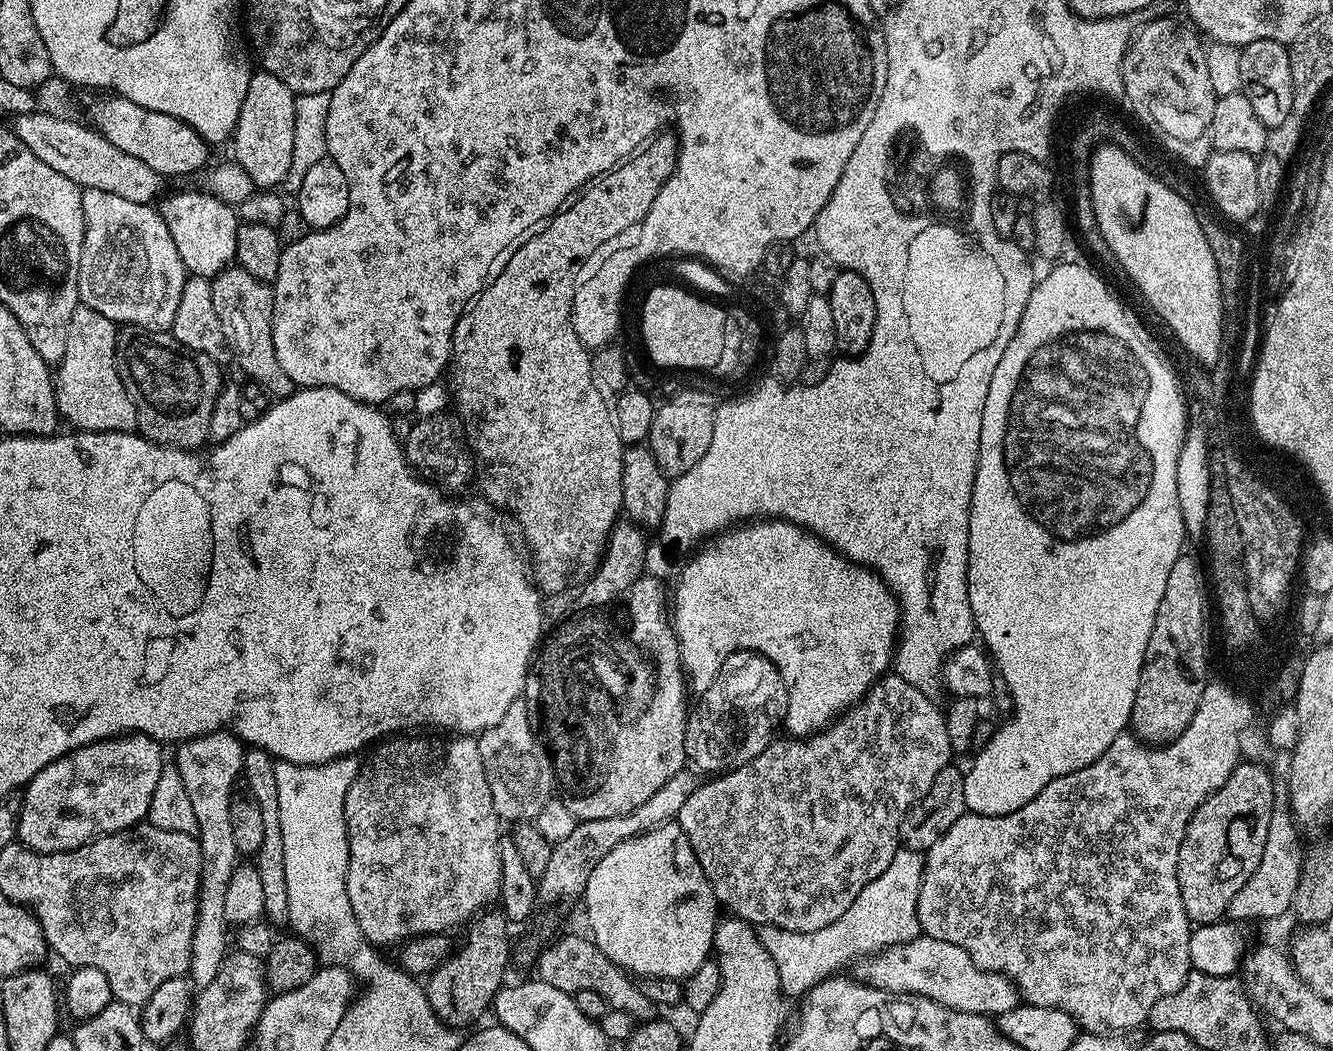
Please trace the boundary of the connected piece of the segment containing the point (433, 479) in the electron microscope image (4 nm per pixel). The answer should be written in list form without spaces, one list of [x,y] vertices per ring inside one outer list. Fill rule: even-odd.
[[[447,411],[419,417],[415,422],[417,424],[409,430],[408,437],[402,440],[404,457],[413,473],[445,494],[460,494],[474,480],[474,453],[466,439],[463,423]]]

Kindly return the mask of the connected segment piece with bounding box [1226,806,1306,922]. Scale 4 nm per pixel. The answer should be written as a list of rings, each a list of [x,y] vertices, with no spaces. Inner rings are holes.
[[[1277,806],[1272,809],[1270,830],[1266,834],[1266,850],[1262,850],[1262,862],[1258,862],[1258,870],[1254,870],[1250,882],[1246,882],[1246,886],[1242,886],[1238,894],[1234,894],[1226,913],[1229,921],[1276,920],[1283,912],[1287,913],[1291,909],[1306,855],[1305,845],[1300,845],[1300,835],[1301,829],[1292,819],[1287,807]]]

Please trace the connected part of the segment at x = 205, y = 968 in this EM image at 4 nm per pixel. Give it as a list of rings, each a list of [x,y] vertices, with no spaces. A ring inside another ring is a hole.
[[[211,732],[205,736],[199,736],[193,740],[185,740],[175,749],[174,763],[180,775],[182,783],[186,786],[187,797],[190,798],[194,815],[197,819],[197,832],[195,837],[200,841],[202,850],[202,874],[200,875],[200,893],[198,894],[198,910],[196,911],[196,925],[194,926],[194,938],[190,950],[190,962],[187,975],[191,983],[197,989],[210,986],[218,974],[218,970],[224,965],[224,958],[230,951],[230,925],[226,918],[226,890],[234,870],[241,859],[237,844],[234,843],[234,829],[230,822],[230,806],[232,798],[237,791],[236,780],[241,779],[244,770],[244,754],[246,745],[243,740],[230,732]]]

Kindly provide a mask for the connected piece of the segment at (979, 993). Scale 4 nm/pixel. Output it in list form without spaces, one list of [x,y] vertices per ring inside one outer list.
[[[923,934],[898,946],[885,948],[875,956],[866,956],[855,961],[855,979],[874,988],[899,992],[902,996],[930,998],[950,1010],[966,1014],[978,1014],[995,1018],[1018,1007],[1016,985],[1002,974],[987,972],[978,966],[954,942],[942,942]]]

